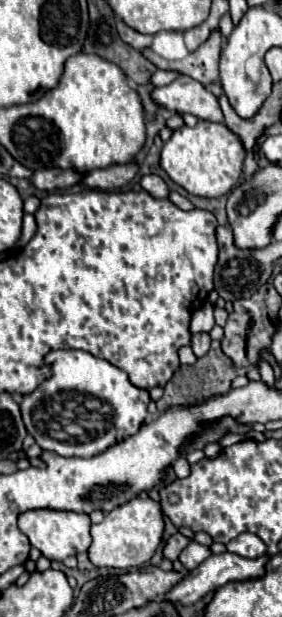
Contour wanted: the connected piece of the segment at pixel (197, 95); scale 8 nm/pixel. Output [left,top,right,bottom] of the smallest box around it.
[153,76,223,122]

